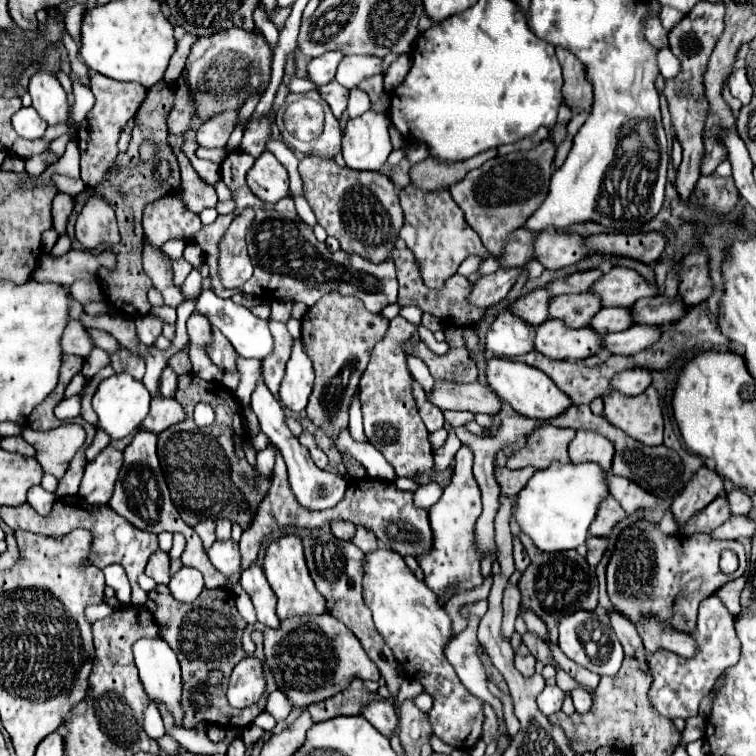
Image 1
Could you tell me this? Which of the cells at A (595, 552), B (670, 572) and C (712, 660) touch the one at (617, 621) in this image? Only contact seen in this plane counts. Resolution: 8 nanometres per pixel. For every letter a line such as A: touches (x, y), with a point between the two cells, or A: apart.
A: apart
B: touches (623, 614)
C: touches (647, 662)

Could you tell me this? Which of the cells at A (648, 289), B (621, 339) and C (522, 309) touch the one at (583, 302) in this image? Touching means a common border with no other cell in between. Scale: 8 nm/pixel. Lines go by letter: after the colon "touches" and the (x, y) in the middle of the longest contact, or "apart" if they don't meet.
A: touches (598, 297)
B: apart
C: touches (548, 308)

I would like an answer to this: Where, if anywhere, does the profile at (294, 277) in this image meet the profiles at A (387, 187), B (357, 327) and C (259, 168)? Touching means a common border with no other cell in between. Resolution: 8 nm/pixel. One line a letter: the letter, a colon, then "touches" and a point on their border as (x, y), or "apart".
A: touches (363, 257)
B: touches (346, 294)
C: touches (254, 193)

